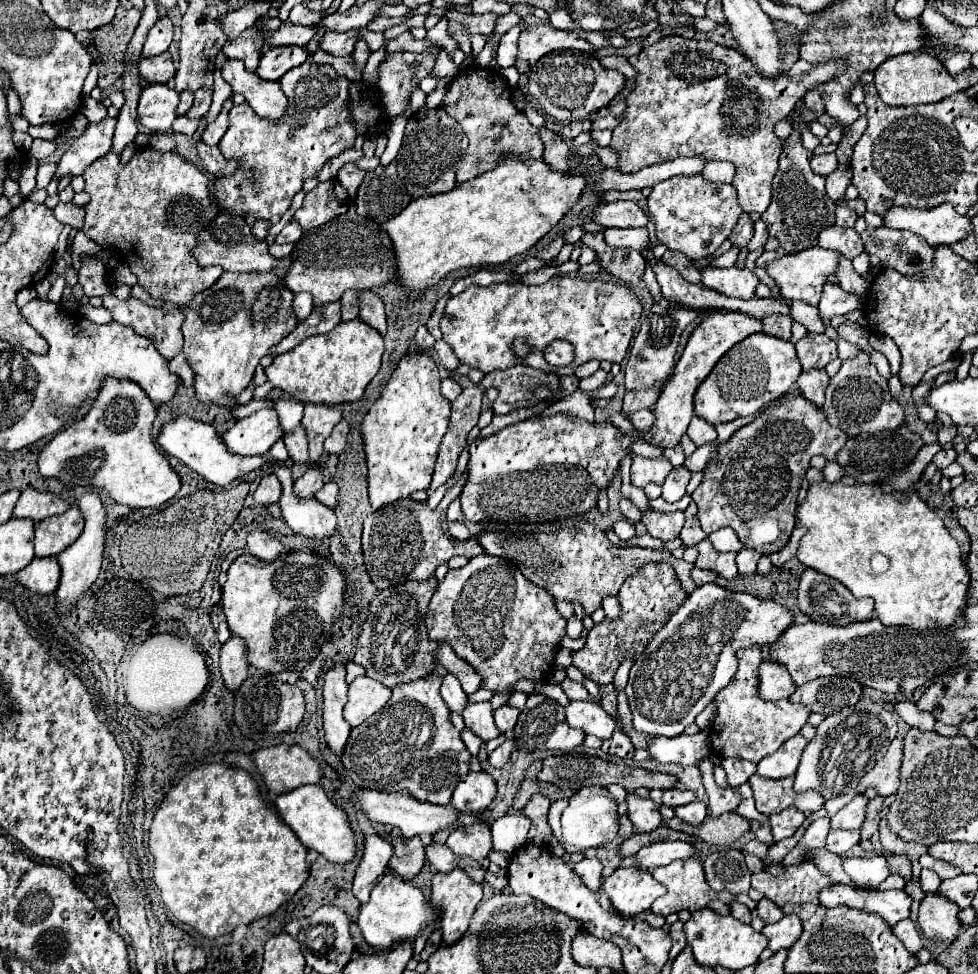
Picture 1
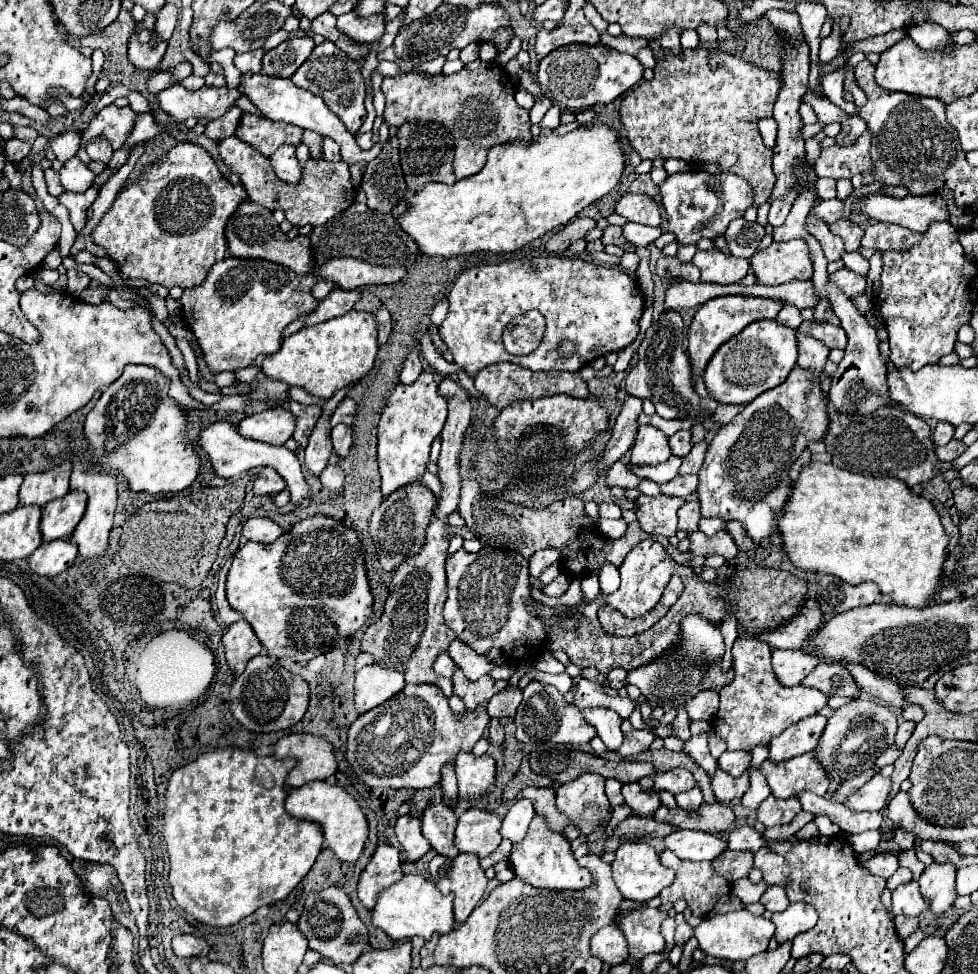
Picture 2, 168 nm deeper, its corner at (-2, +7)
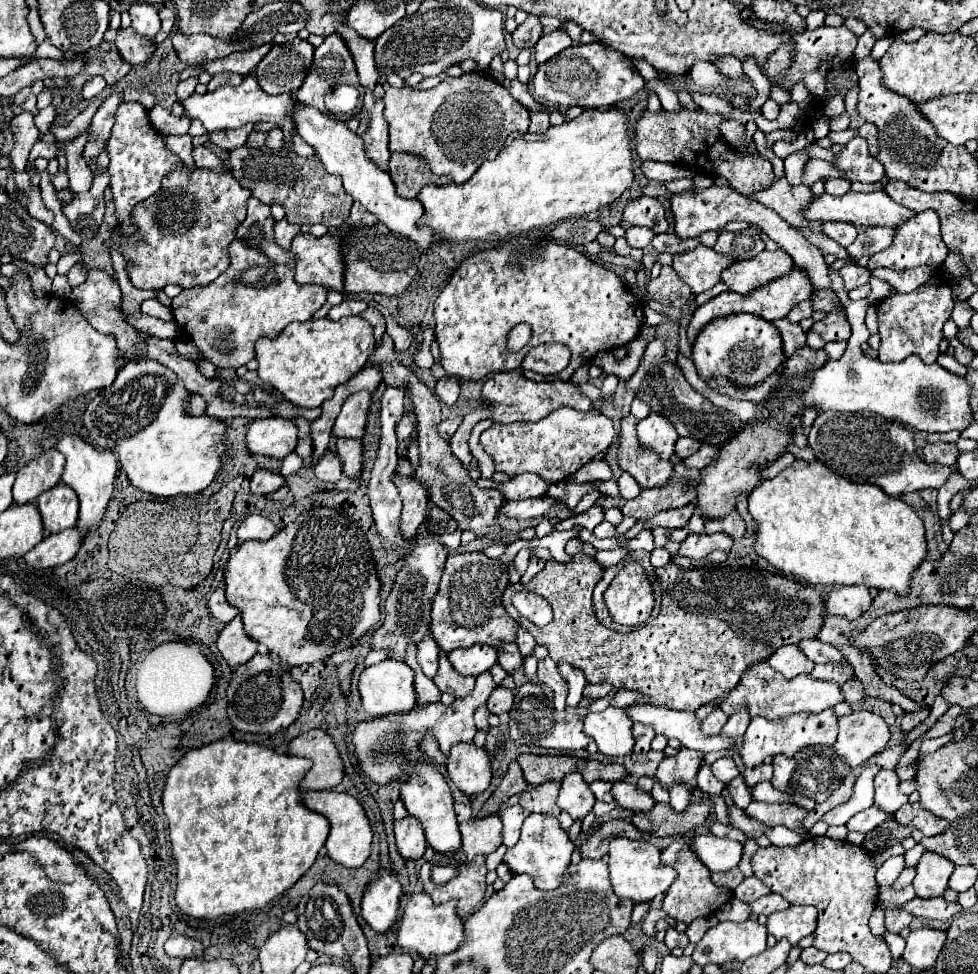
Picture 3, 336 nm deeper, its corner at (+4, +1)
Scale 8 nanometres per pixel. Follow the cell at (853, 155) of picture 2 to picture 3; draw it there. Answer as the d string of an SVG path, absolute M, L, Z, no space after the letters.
M854 137L850 143L844 145L840 153L836 153L832 163L848 181L862 181L862 183L880 183L884 177L884 167L878 163L870 151L868 143L862 137Z

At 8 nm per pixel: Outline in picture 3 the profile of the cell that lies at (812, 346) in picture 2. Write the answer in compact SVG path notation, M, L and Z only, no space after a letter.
M778 319L778 321L774 321L774 325L778 327L778 331L782 335L786 357L794 355L798 349L802 349L806 345L806 331L800 325L790 323L788 319Z

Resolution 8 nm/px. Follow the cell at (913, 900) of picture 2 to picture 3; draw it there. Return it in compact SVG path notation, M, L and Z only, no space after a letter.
M914 897L912 901L906 901L904 905L900 905L902 911L914 915L914 917L922 917L922 919L950 919L954 913L960 911L958 903L946 903L944 897L936 897L936 899L920 899Z

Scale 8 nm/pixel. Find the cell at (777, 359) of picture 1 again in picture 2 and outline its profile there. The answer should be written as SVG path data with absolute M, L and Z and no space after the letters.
M754 321L748 329L742 329L732 341L720 345L720 349L712 355L704 371L704 381L708 393L718 403L732 405L748 405L760 393L780 385L798 359L796 347L796 331L780 325L778 321Z

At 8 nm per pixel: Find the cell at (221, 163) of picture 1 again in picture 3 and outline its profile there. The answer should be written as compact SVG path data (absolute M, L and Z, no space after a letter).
M236 147L228 155L228 167L238 183L254 193L254 197L266 205L282 205L286 211L286 221L294 225L326 225L326 227L342 227L350 215L352 197L344 191L342 179L338 175L330 175L318 157L304 159L296 153L272 151L270 147L250 149Z

